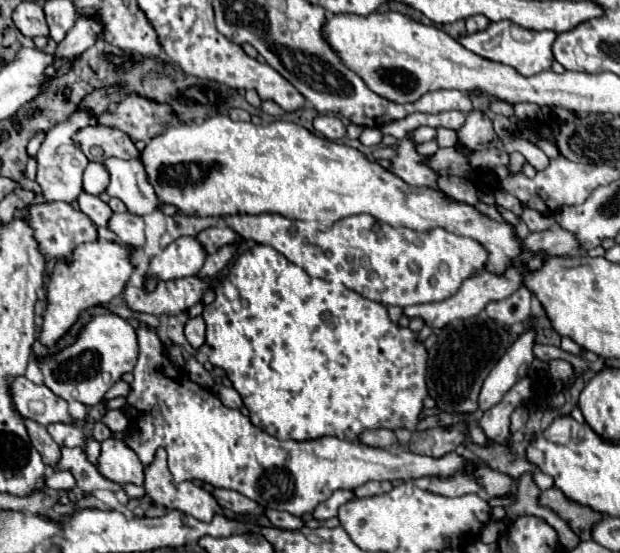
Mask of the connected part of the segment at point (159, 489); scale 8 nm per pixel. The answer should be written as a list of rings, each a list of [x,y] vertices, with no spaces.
[[[159,448],[153,464],[145,468],[143,488],[155,504],[163,504],[169,510],[181,510],[201,522],[211,522],[215,514],[223,514],[223,508],[211,492],[203,490],[201,486],[195,486],[193,482],[177,484],[173,480],[173,474],[167,468],[165,448]]]

